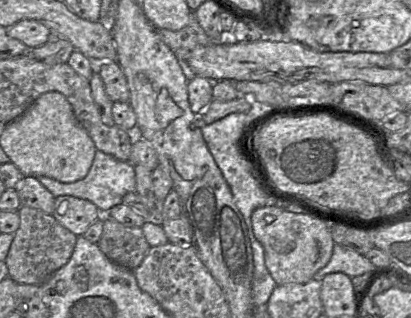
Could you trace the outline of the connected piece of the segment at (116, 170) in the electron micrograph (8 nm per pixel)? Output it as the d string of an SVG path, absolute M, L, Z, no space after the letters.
M99 150L95 153L88 174L81 180L72 183L62 183L47 176L35 177L54 197L67 195L89 200L98 207L102 215L107 214L112 207L122 203L123 197L127 193L136 191L134 165L129 161L120 161Z

